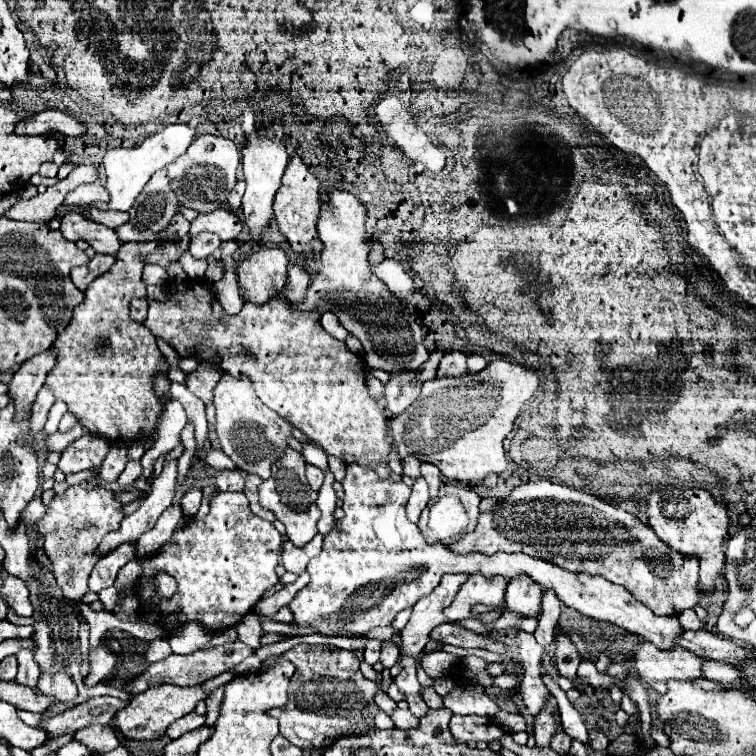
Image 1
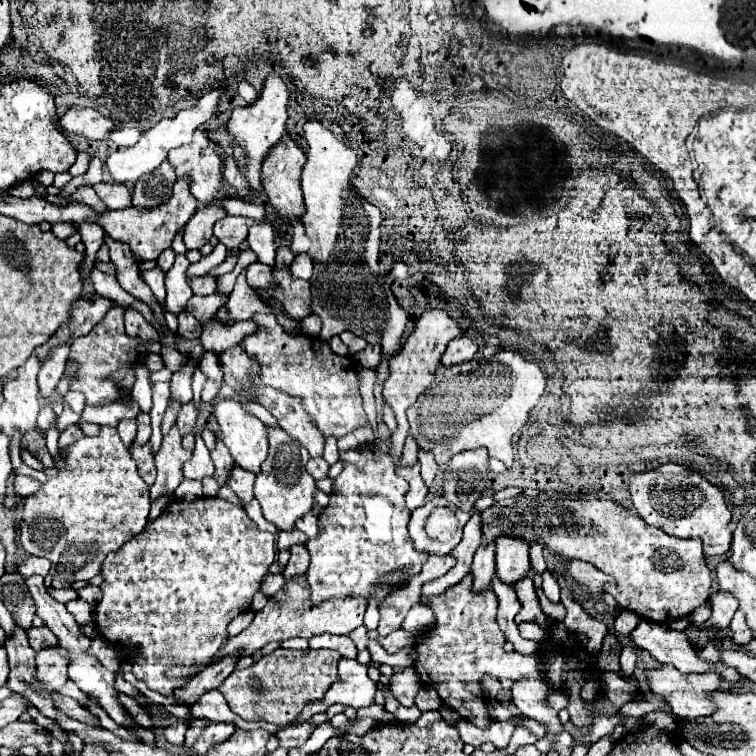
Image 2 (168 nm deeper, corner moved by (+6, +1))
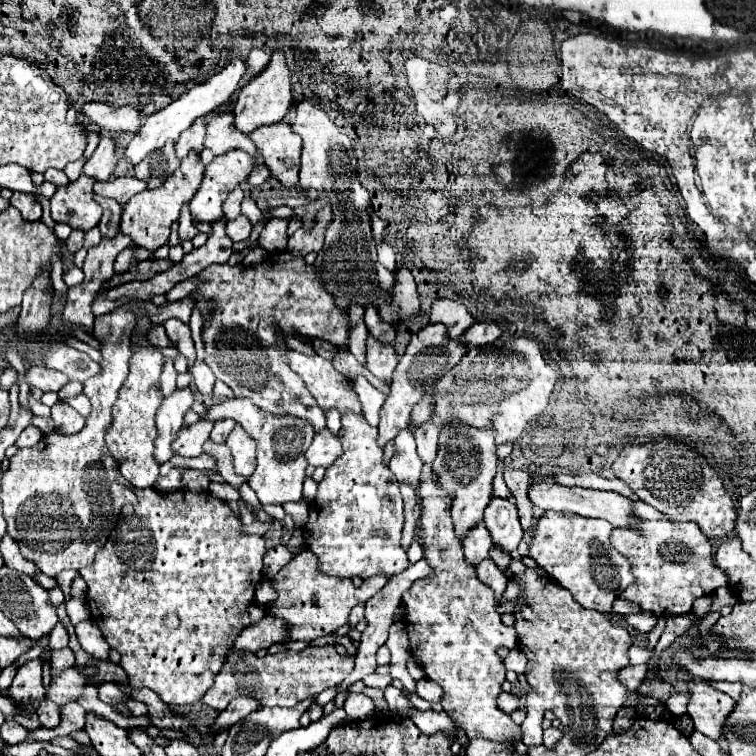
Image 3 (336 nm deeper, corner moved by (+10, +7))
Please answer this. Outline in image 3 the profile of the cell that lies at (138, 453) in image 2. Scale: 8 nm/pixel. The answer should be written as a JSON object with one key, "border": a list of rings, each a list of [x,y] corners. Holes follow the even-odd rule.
{"border":[[[142,347],[130,357],[130,373],[120,389],[120,397],[112,407],[110,431],[106,431],[106,445],[110,453],[120,463],[120,473],[134,487],[152,487],[160,475],[160,465],[154,459],[154,439],[158,437],[156,429],[156,411],[162,405],[164,397],[160,393],[160,373],[164,357],[156,347]]]}

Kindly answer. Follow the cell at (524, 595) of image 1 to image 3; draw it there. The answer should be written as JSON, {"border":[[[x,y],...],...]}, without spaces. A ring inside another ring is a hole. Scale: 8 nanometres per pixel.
{"border":[[[492,497],[486,511],[484,523],[494,539],[494,545],[502,551],[516,551],[518,543],[522,541],[522,527],[518,521],[518,509],[514,499]]]}

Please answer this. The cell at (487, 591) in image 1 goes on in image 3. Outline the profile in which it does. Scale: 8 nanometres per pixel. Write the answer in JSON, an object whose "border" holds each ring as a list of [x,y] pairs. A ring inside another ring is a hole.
{"border":[[[478,523],[478,527],[474,527],[474,531],[470,531],[470,535],[466,535],[466,539],[462,539],[464,557],[472,565],[478,565],[482,559],[486,559],[490,547],[492,547],[492,539],[490,539],[490,533],[486,531],[484,523]]]}

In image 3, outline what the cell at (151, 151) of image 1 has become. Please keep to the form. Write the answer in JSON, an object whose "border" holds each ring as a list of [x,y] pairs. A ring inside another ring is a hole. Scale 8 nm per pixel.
{"border":[[[236,57],[236,59],[232,59],[230,65],[222,71],[222,75],[214,75],[214,77],[210,77],[206,83],[196,85],[194,89],[188,89],[188,91],[182,93],[174,103],[170,103],[168,107],[164,107],[164,109],[158,111],[156,115],[150,115],[148,121],[142,125],[142,129],[136,133],[136,137],[130,141],[130,145],[128,145],[126,153],[124,153],[126,159],[136,165],[136,163],[140,163],[150,151],[160,149],[168,139],[170,139],[170,141],[178,141],[180,133],[182,133],[184,129],[188,129],[198,117],[204,117],[206,113],[214,111],[218,105],[226,103],[226,101],[232,97],[232,93],[234,93],[234,91],[238,89],[238,85],[240,85],[240,79],[242,79],[244,73],[246,73],[246,63]]]}

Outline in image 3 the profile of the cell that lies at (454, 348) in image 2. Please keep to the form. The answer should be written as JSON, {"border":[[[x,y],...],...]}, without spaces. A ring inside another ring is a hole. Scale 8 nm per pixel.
{"border":[[[474,323],[460,339],[468,345],[488,345],[502,335],[500,325],[496,323]]]}

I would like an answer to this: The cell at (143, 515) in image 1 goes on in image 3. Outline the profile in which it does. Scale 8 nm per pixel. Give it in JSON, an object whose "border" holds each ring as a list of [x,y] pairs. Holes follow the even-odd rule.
{"border":[[[176,389],[170,397],[164,399],[162,407],[156,413],[156,425],[158,425],[158,439],[156,439],[156,461],[162,465],[166,463],[174,453],[170,449],[172,441],[176,439],[180,427],[184,425],[184,413],[192,407],[194,393],[186,389]]]}

